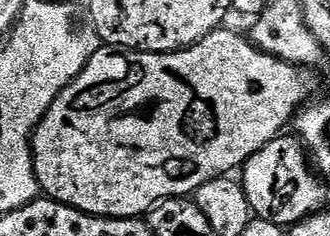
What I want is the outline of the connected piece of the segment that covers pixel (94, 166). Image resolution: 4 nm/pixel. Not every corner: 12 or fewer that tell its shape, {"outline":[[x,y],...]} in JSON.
{"outline":[[227,30],[95,51],[32,141],[53,199],[138,218],[241,169],[309,67]]}

